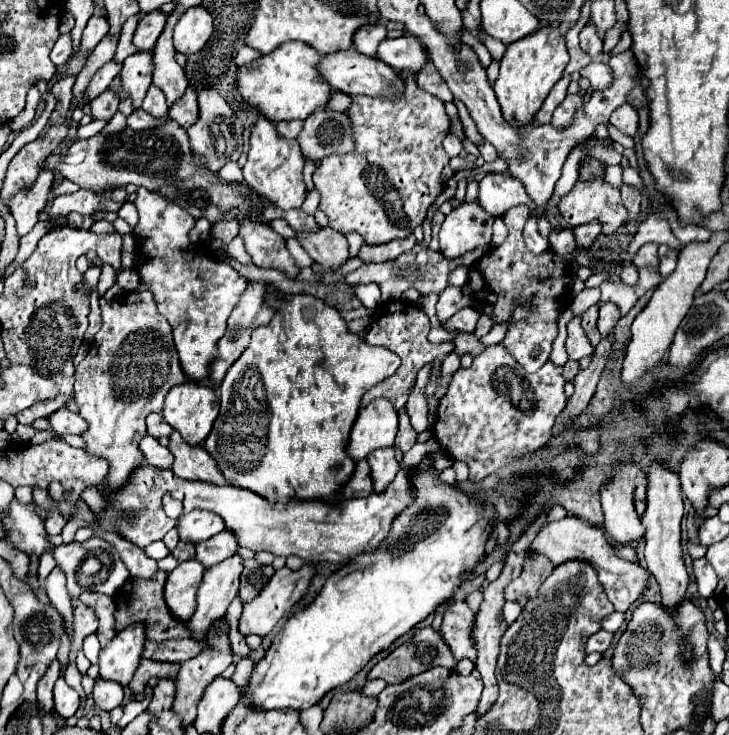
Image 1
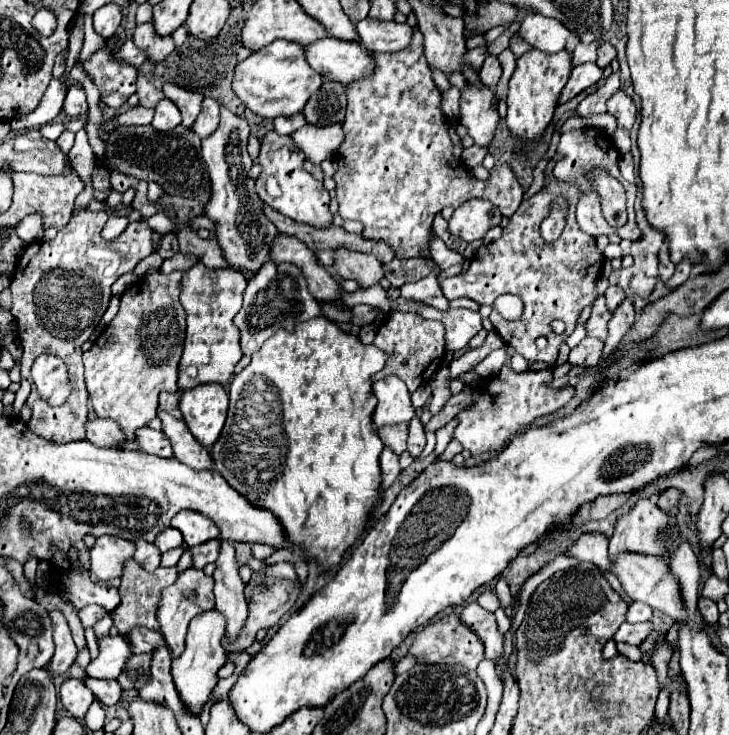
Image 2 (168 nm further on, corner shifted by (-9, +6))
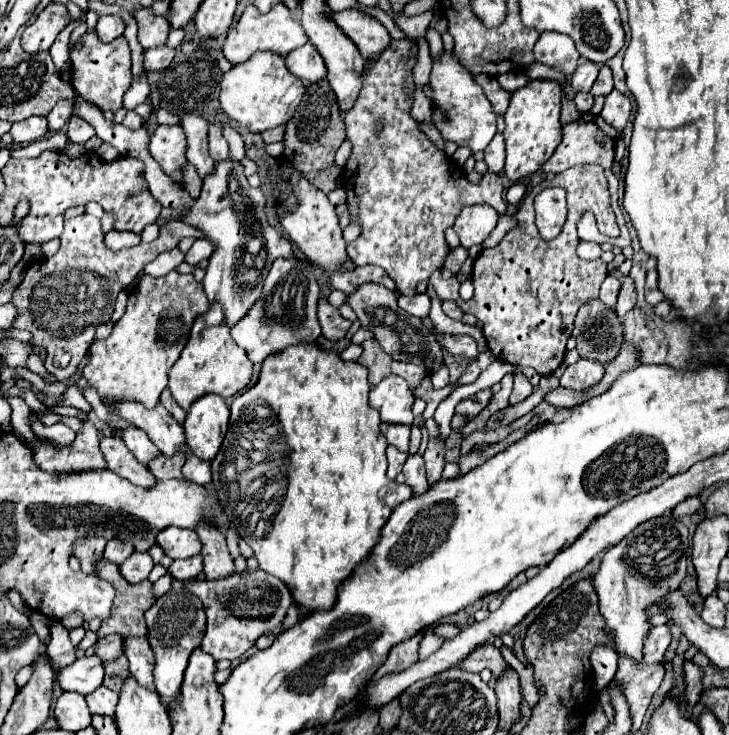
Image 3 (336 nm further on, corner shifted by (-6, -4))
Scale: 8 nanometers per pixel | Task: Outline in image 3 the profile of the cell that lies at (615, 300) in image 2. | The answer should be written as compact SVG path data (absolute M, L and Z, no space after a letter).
M608 274L606 280L602 282L602 288L600 288L600 300L606 306L614 306L616 298L618 298L618 292L620 292L620 280L614 274Z

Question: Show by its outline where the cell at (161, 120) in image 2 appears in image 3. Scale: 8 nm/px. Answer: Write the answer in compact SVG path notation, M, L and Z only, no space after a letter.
M158 126L150 138L150 146L148 146L152 158L160 164L160 168L164 170L166 176L172 178L174 184L182 184L182 172L186 170L186 136L182 132L180 126Z

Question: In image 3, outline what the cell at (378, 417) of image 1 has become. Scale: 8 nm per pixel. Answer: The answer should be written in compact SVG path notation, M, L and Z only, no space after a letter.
M386 376L386 380L370 390L370 406L380 412L382 422L412 424L412 404L414 394L406 380L398 376Z

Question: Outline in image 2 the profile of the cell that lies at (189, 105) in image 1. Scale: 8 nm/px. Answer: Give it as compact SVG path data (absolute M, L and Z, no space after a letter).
M203 98L201 114L197 116L197 122L193 124L193 132L199 138L207 138L219 124L219 102L213 98Z

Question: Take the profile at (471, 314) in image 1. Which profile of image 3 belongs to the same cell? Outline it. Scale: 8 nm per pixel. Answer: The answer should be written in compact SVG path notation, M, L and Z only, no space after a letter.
M448 336L444 346L450 354L460 354L460 356L466 356L466 358L472 358L472 360L478 356L476 340L470 338L470 336Z

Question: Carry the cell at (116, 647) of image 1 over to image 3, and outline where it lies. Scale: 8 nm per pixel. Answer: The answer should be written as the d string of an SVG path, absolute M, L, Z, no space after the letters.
M88 656L74 660L74 664L62 668L58 672L58 684L64 692L78 692L82 696L88 696L98 686L102 686L102 660L98 656Z

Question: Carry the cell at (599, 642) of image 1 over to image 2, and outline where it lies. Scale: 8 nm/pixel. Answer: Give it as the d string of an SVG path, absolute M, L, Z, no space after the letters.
M623 622L617 630L617 634L613 636L615 642L627 642L633 646L639 646L641 640L651 632L651 622L641 622L641 624L627 624Z

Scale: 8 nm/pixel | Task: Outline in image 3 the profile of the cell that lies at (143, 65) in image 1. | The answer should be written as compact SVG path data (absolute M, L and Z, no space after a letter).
M140 8L132 16L138 24L138 42L142 44L144 50L166 44L166 36L170 30L166 16L154 14L154 12L150 12L150 8Z

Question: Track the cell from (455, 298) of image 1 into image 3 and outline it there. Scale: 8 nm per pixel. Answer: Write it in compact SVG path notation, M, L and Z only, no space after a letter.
M414 294L414 296L400 296L398 298L398 306L402 310L406 310L412 316L418 318L426 318L426 314L430 312L430 298L426 294Z

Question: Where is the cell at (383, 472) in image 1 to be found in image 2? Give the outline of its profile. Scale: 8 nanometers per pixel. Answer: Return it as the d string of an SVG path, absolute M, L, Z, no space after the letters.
M407 424L397 426L383 426L379 430L379 438L383 440L383 446L389 446L395 454L405 452L405 440L407 440Z

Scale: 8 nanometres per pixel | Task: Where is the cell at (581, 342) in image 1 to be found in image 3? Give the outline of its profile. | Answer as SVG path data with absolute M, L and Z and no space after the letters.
M582 358L564 370L564 374L560 376L560 386L580 392L596 386L602 380L602 376L604 376L604 366L600 362Z

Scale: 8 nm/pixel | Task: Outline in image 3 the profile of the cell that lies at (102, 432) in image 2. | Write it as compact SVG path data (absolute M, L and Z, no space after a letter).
M118 436L102 438L100 448L108 462L108 470L116 472L118 476L130 480L136 486L142 486L142 488L154 486L156 478L152 476L152 472L148 472L148 468L132 456L132 452L122 444L122 440Z

